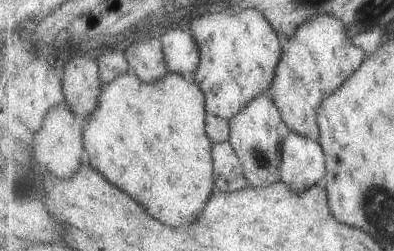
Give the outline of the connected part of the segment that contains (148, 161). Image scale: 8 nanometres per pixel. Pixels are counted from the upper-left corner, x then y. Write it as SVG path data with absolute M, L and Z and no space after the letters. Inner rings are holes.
M133 71L128 72L128 74L119 76L111 83L103 86L98 108L88 119L84 131L87 160L113 185L120 187L128 194L132 194L132 198L136 198L138 202L142 202L142 206L148 210L148 214L152 214L152 218L156 218L156 220L160 220L160 222L164 222L168 226L188 226L188 224L198 220L198 216L206 208L210 197L216 192L217 188L215 184L215 162L213 161L212 152L214 144L207 131L207 115L204 91L199 88L199 84L195 80L188 82L180 73L169 72L163 79L152 84L144 83Z

